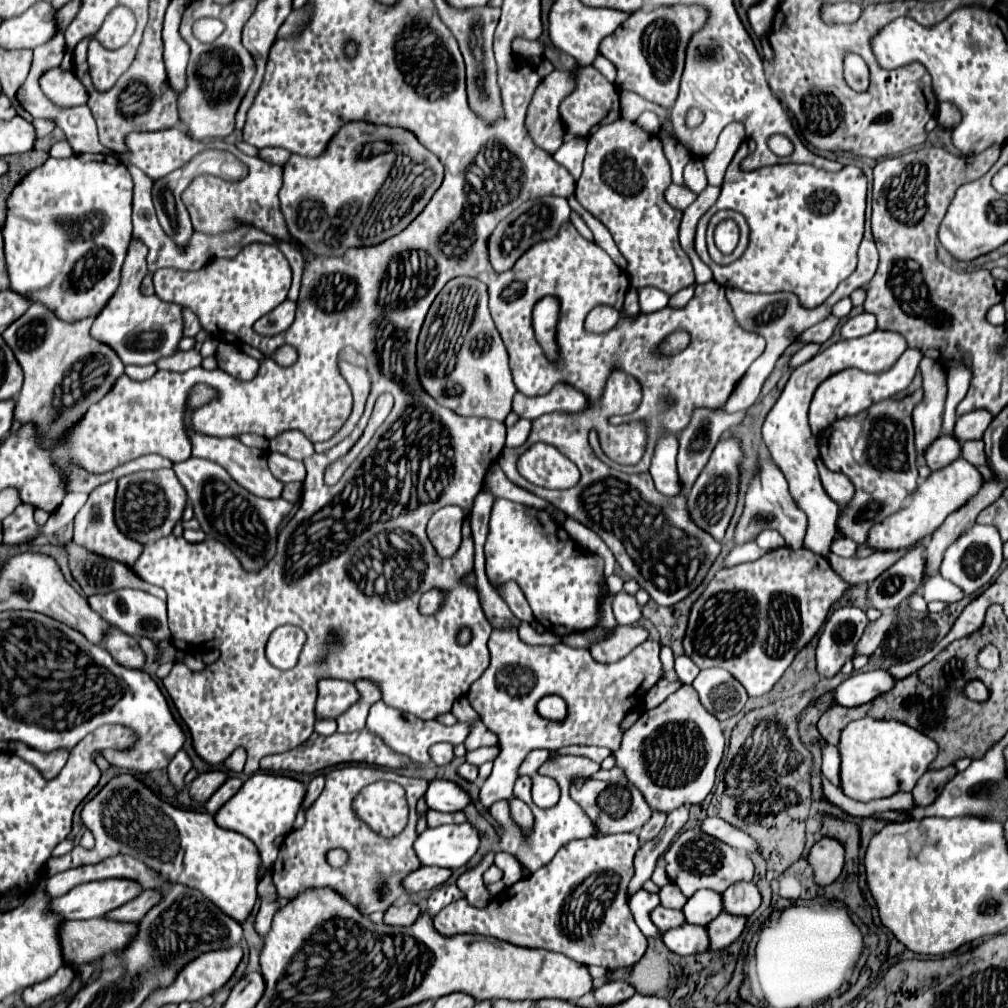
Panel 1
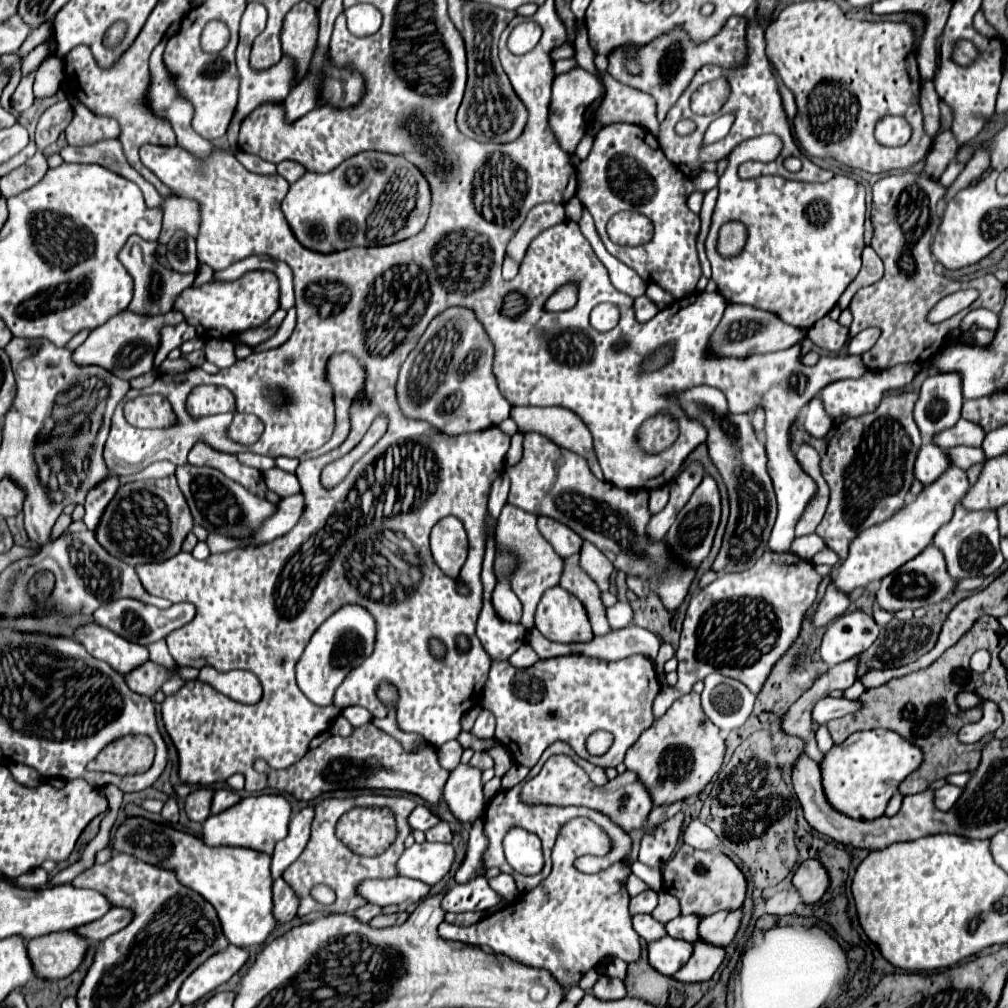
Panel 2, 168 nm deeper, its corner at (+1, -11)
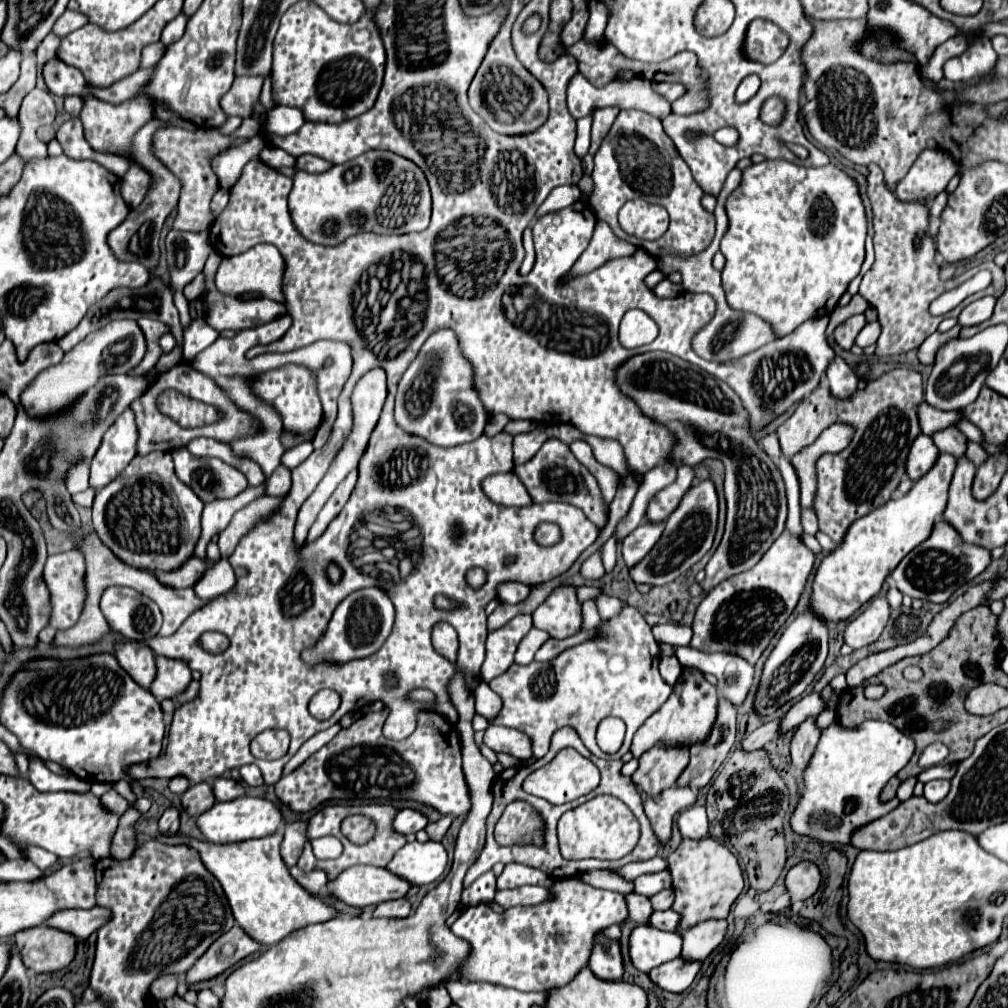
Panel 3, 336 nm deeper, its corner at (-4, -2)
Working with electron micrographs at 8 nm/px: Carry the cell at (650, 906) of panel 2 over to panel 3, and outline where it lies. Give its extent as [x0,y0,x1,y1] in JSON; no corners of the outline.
[633,870,671,896]

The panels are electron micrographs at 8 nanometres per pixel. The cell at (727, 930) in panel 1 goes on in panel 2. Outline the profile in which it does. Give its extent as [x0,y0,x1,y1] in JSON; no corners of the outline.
[674,941,726,983]

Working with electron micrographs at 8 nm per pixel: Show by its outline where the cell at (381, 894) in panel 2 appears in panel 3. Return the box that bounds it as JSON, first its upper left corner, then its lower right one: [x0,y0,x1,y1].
[327,866,409,908]

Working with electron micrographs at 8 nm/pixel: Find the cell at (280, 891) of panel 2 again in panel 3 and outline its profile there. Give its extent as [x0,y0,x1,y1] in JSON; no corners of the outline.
[291,866,327,892]

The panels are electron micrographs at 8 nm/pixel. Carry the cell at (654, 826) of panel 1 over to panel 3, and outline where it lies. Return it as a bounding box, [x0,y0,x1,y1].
[677,698,735,788]

